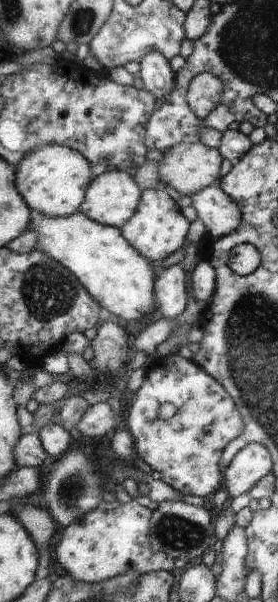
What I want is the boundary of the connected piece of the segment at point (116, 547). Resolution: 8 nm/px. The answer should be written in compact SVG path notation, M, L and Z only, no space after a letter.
M134 498L129 503L102 500L91 513L77 517L69 527L63 529L61 541L55 549L61 567L73 579L90 584L107 581L127 571L137 571L139 574L161 570L171 572L174 568L173 557L159 555L157 551L151 549L149 541L151 514L151 509L142 506Z

